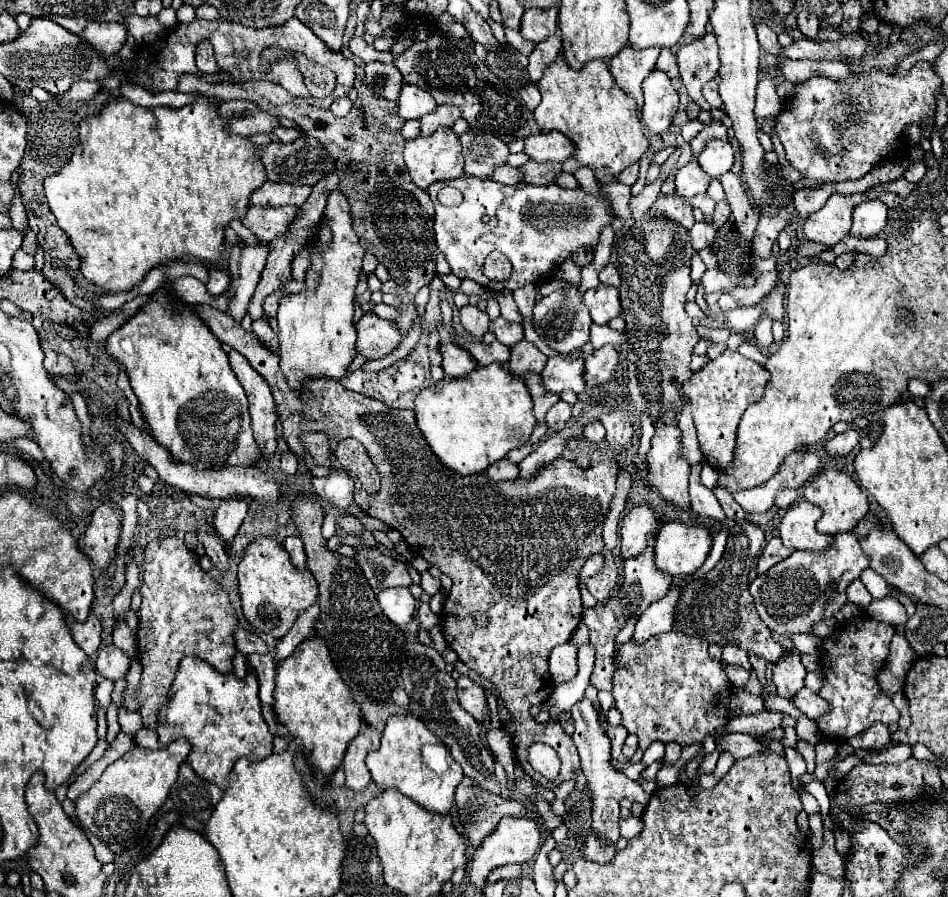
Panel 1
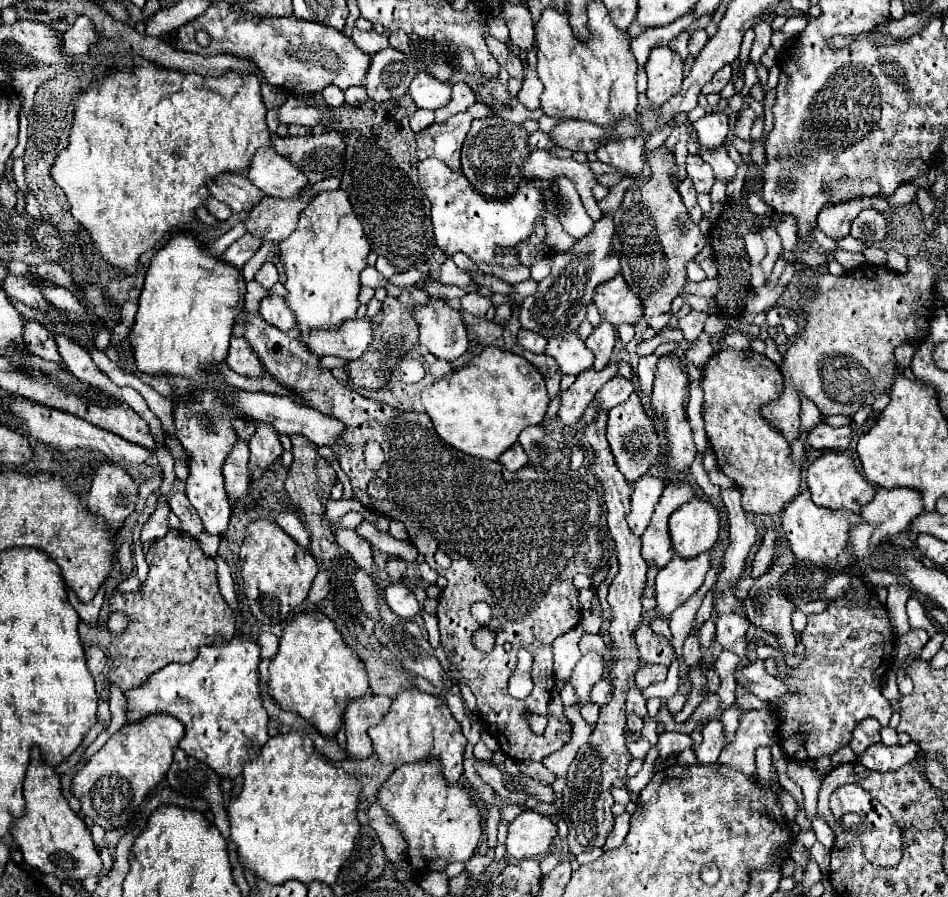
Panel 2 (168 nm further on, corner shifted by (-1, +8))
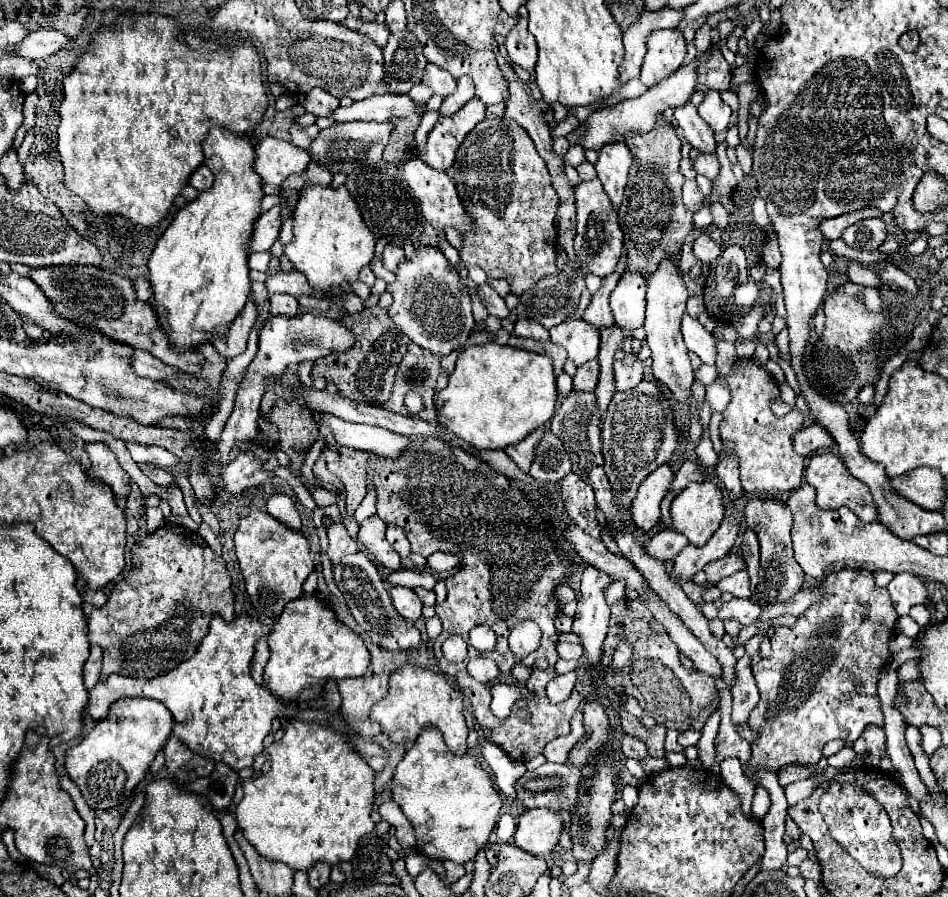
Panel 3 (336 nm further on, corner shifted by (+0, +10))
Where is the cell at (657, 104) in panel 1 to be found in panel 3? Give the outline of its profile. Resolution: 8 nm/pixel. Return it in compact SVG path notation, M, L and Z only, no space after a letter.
M660 29L650 33L646 45L648 53L642 63L640 81L646 87L654 87L678 71L686 55L686 41L678 29Z

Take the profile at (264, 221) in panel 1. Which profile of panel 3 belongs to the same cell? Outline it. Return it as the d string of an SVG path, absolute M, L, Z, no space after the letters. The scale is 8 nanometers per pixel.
M200 165L194 173L192 173L192 177L190 177L190 181L188 181L192 187L196 187L200 193L202 191L208 191L212 185L214 185L214 173L206 167L206 165Z

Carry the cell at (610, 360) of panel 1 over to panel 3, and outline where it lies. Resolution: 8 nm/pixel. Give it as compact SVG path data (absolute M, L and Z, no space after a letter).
M626 257L620 259L614 275L608 275L606 279L602 279L602 287L598 289L596 295L592 295L592 301L590 301L590 305L588 305L588 309L586 309L584 317L582 317L586 323L596 327L598 331L608 329L610 325L614 325L614 319L610 315L610 307L608 307L608 299L610 299L610 293L614 291L616 283L620 279L620 275L626 271L624 265L626 265Z

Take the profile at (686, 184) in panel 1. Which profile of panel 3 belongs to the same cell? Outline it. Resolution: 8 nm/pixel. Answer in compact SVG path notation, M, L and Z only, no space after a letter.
M698 155L694 159L694 171L698 175L704 175L708 177L710 181L714 181L718 177L718 171L720 171L720 163L716 159L716 155Z

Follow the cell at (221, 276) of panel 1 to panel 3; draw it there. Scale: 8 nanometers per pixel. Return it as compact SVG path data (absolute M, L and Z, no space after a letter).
M276 205L254 221L254 229L248 239L250 253L270 251L272 243L278 237L278 231L280 231L280 215L278 215L278 205Z

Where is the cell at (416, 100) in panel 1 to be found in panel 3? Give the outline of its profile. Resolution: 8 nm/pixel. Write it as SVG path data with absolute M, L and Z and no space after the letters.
M432 63L426 65L422 81L424 81L436 95L442 95L442 97L448 97L448 95L454 93L454 89L456 89L456 79L454 79L448 71L442 71L440 67L436 67L436 65L432 65Z

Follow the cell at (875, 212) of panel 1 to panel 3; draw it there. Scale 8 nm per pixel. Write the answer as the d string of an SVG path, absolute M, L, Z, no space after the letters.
M870 217L870 219L862 219L854 225L850 225L842 239L852 247L852 249L862 249L862 251L874 251L878 249L880 243L884 243L886 239L886 223L878 217Z

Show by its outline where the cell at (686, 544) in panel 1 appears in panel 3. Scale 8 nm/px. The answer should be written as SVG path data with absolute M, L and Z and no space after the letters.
M690 483L670 505L672 525L692 545L702 547L724 517L722 491L716 483Z

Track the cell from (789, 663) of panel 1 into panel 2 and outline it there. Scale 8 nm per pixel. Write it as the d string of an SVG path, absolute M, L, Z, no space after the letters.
M777 535L777 555L775 555L775 561L769 565L767 573L759 579L755 579L755 585L751 587L749 591L749 597L743 601L743 609L749 617L749 621L755 625L755 627L761 627L765 631L771 631L773 635L777 635L777 641L779 641L779 647L783 653L793 653L797 641L795 641L795 635L793 635L793 625L791 625L791 613L793 613L793 605L787 597L787 593L783 593L783 587L781 587L781 579L783 579L783 573L795 563L793 559L793 553L791 549L787 547L787 539L783 535Z

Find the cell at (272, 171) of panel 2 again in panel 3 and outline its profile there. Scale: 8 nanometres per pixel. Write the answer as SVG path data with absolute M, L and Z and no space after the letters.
M264 137L256 145L254 171L266 185L280 187L288 175L300 175L310 163L310 155L292 143Z

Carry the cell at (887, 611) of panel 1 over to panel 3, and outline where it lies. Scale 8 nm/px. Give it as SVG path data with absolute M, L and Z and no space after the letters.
M914 605L910 609L910 617L924 629L924 627L928 627L928 623L932 619L932 613L930 613L930 609L926 605Z

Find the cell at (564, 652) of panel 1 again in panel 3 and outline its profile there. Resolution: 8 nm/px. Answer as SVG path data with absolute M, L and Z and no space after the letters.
M558 643L556 651L560 655L560 659L580 659L582 657L582 647L576 643Z

